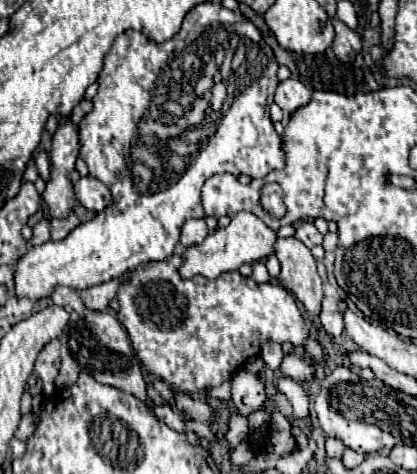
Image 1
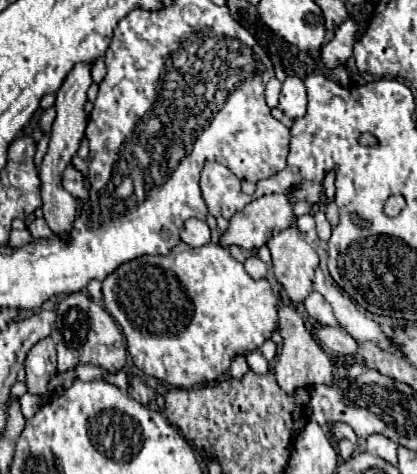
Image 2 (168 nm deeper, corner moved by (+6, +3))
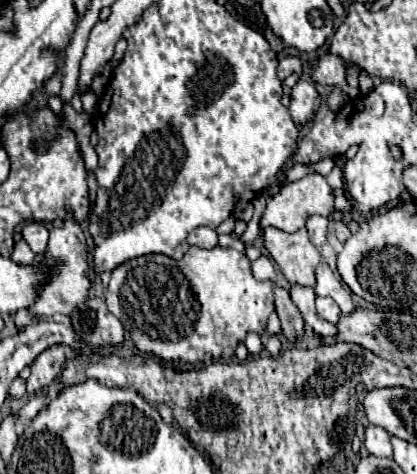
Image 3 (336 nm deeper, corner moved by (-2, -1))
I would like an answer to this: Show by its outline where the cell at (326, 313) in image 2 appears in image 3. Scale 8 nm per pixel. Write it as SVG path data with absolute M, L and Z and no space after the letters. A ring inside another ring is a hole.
M316 297L316 311L330 323L336 323L340 317L340 307L336 307L336 301L328 297Z

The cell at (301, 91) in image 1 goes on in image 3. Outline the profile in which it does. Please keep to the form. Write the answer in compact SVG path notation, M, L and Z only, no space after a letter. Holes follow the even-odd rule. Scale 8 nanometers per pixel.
M300 79L292 87L292 101L290 101L290 115L296 125L306 125L314 117L314 109L318 103L318 91L314 83Z

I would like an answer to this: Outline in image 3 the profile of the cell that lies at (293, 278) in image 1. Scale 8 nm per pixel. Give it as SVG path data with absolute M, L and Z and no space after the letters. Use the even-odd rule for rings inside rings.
M266 227L262 239L278 269L290 283L304 283L314 287L314 269L316 263L320 263L320 255L310 243L306 229L286 233L276 227Z

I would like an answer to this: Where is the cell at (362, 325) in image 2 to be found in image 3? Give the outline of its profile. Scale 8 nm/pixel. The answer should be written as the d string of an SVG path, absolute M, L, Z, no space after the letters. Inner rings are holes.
M320 263L316 267L316 285L314 285L314 291L316 291L318 297L332 297L338 303L338 307L342 309L342 313L354 311L354 307L356 307L352 297L350 297L348 287L340 279L340 275L334 273L328 267L328 263Z

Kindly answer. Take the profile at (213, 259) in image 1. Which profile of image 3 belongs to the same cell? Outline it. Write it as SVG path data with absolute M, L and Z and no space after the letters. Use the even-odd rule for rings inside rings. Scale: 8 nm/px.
M314 171L314 173L304 175L300 181L286 185L278 195L274 195L274 197L268 201L268 207L266 207L264 215L262 215L260 225L262 225L262 229L268 227L268 225L272 225L272 227L278 227L278 229L282 229L282 231L292 233L292 231L302 229L304 223L308 221L308 217L312 217L312 215L330 217L332 211L334 211L334 191L332 191L332 187L328 185L326 177Z

